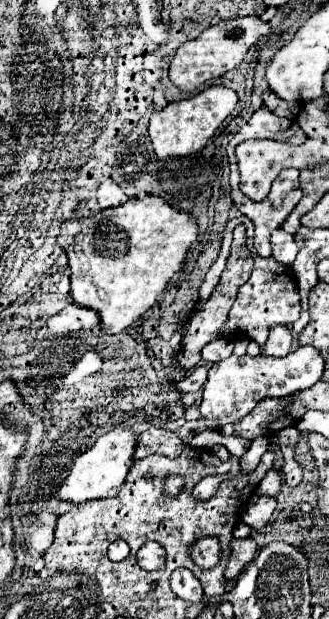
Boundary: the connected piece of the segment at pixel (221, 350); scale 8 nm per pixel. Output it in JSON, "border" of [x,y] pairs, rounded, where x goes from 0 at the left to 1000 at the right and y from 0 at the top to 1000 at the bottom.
{"border":[[[672,544],[672,548],[653,548],[617,561],[617,583],[653,586],[660,580],[684,580],[702,570],[708,570],[708,551],[690,544]]]}

